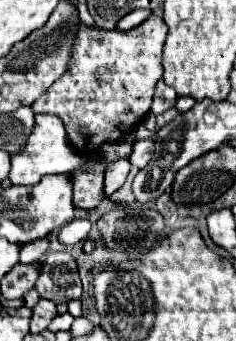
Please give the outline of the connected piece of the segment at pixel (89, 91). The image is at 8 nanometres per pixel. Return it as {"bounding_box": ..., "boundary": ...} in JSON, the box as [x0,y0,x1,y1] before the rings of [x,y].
{"bounding_box":[33,16,167,156],"boundary":[[[151,16],[149,20],[139,24],[139,28],[123,32],[121,42],[119,42],[119,30],[87,28],[81,24],[77,38],[75,38],[69,70],[45,94],[41,94],[39,100],[33,102],[33,110],[59,116],[65,124],[71,146],[83,156],[97,152],[103,142],[117,142],[125,138],[131,132],[131,128],[139,124],[149,112],[155,82],[163,78],[161,60],[163,60],[165,38],[167,38],[167,24],[159,16]]]}

